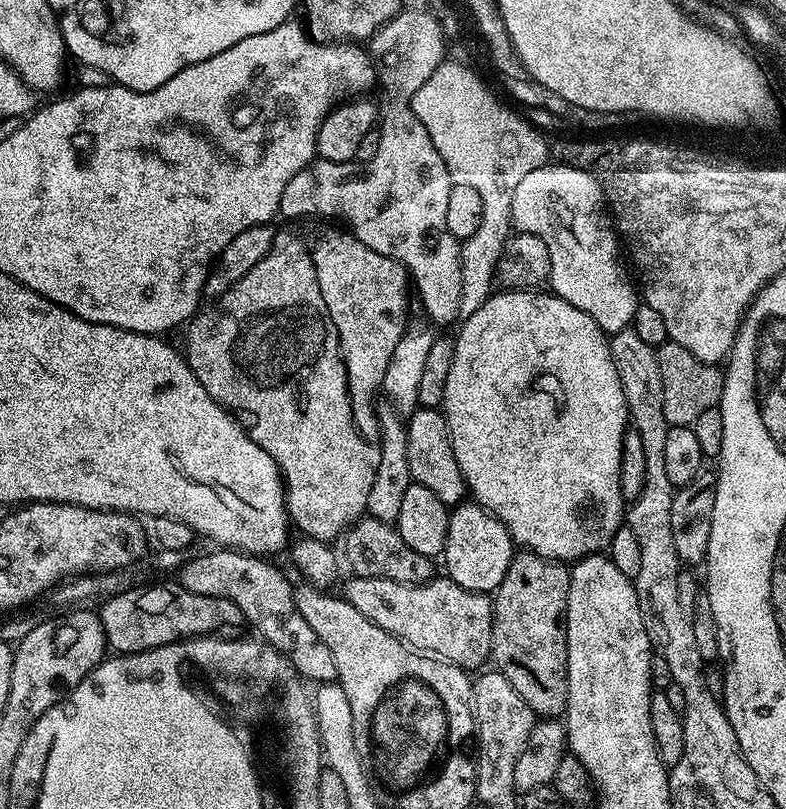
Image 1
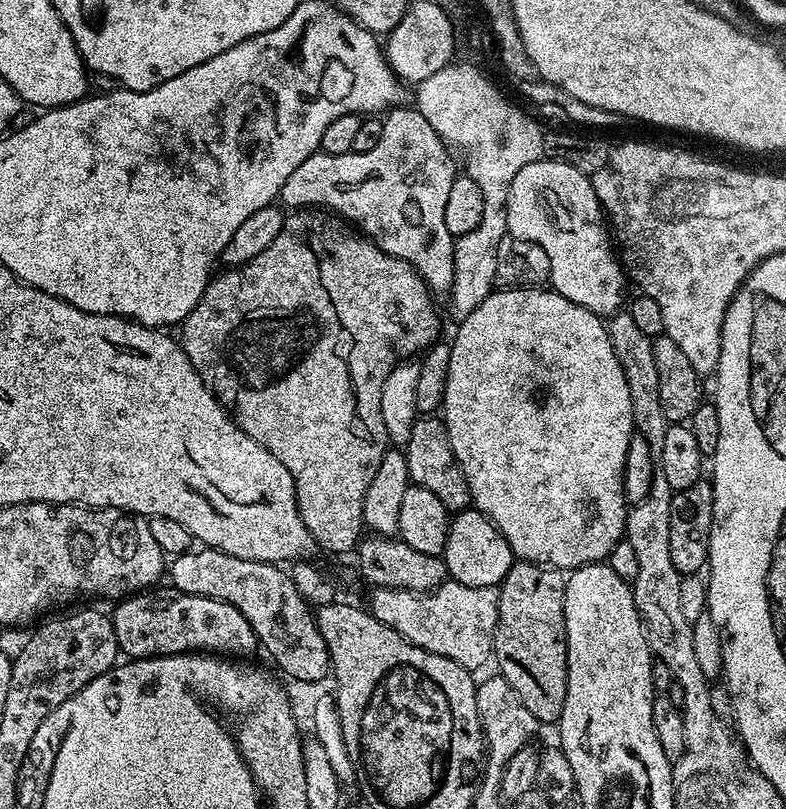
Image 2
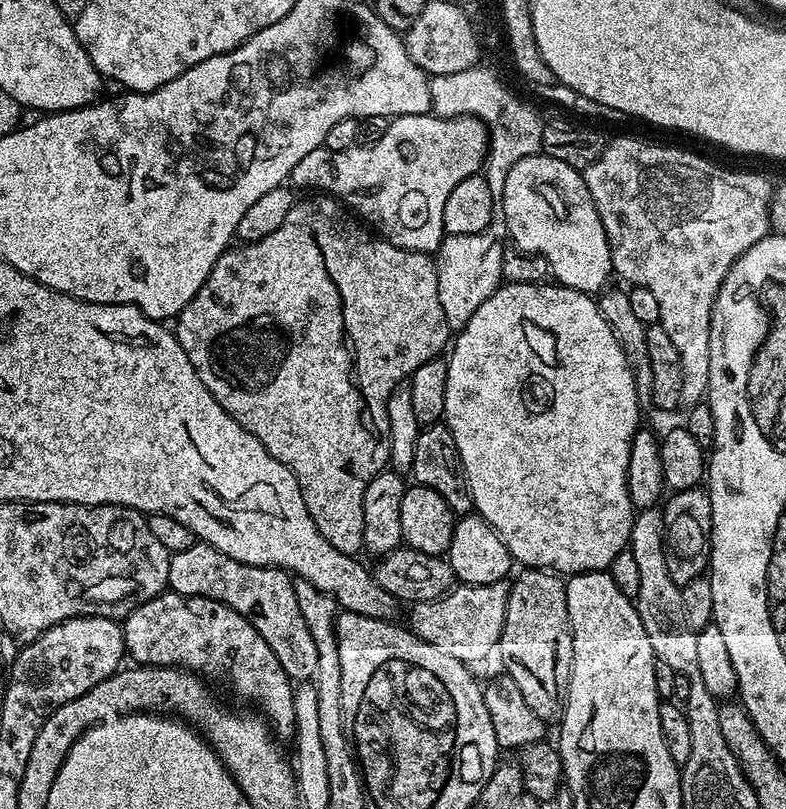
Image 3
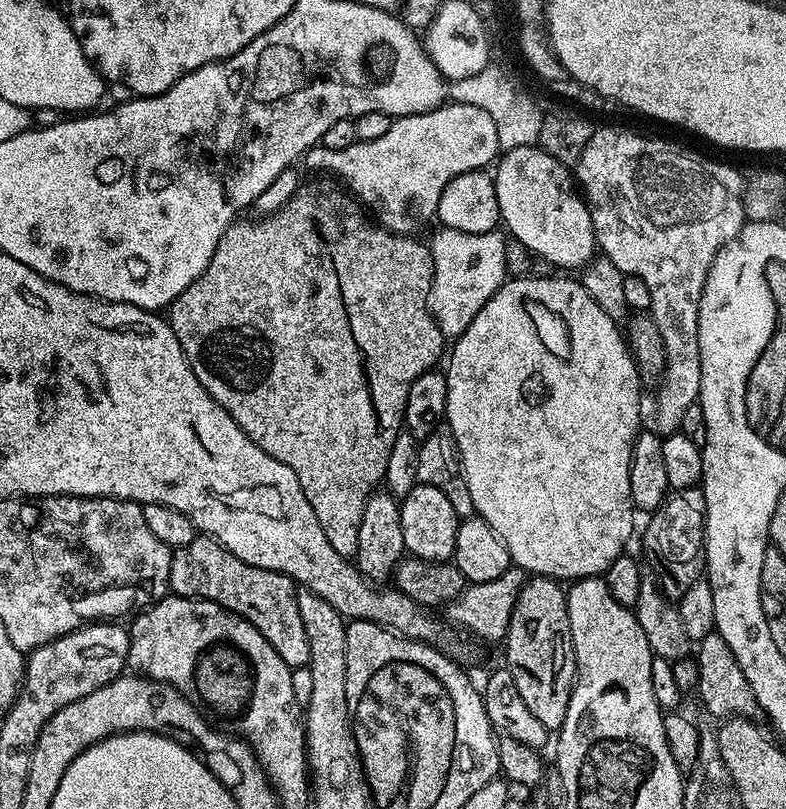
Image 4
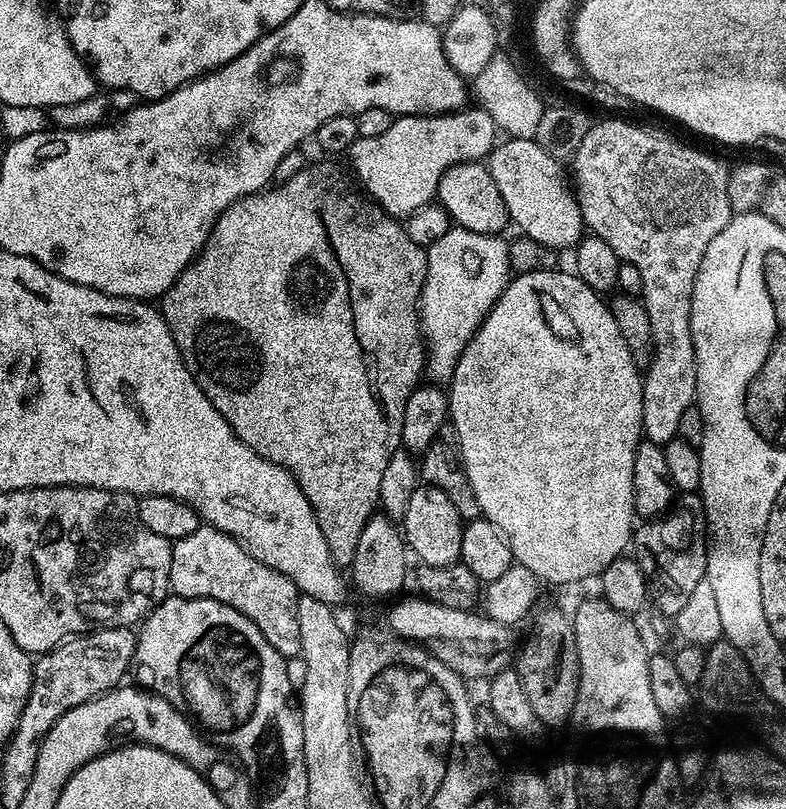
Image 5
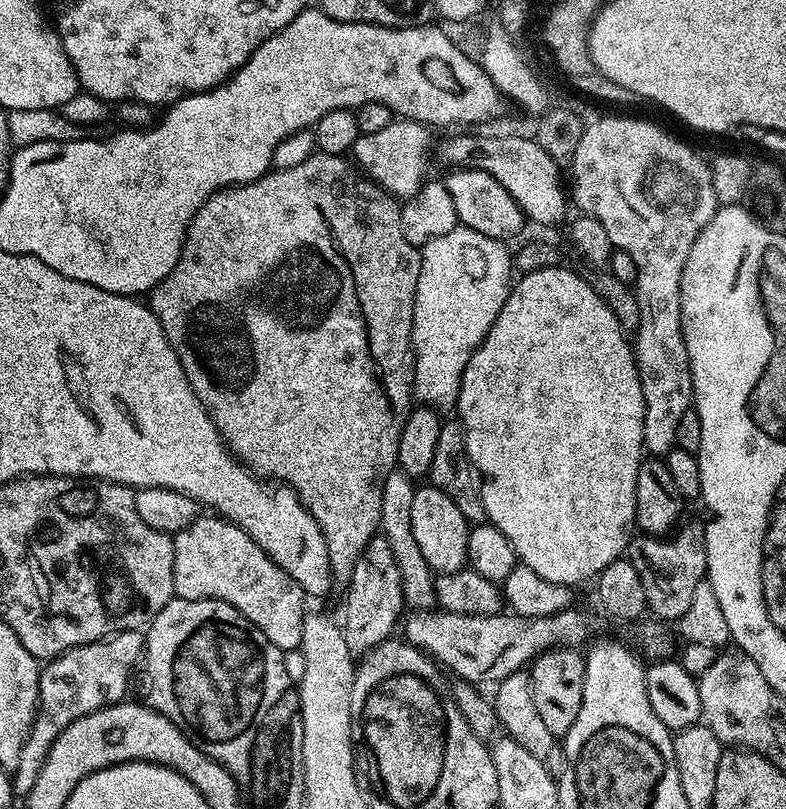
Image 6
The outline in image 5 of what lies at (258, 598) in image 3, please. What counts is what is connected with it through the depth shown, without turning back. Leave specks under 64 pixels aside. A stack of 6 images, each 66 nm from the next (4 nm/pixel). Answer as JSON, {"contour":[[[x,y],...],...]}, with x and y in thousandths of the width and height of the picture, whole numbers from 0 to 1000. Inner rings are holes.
{"contour":[[[256,650],[247,655],[247,660],[237,660],[237,665],[223,669],[219,675],[219,689],[216,690],[216,727],[225,737],[234,737],[239,742],[276,742],[298,754],[303,754],[354,803],[358,811],[370,813],[382,810],[382,785],[379,784],[379,744],[383,733],[377,731],[374,719],[364,714],[354,705],[328,695],[310,679],[309,672],[302,670],[296,663],[288,661],[282,655],[268,650]]]}

